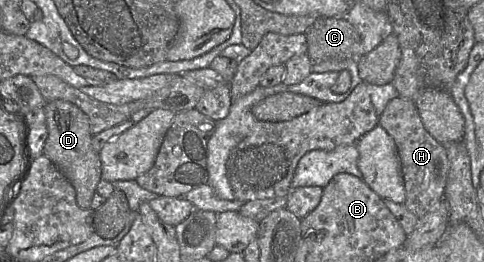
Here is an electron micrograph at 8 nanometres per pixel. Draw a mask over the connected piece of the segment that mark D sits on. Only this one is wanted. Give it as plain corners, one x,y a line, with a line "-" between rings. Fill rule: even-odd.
52,100
44,104
48,137
43,154
69,180
76,191
76,201
80,208
90,209
96,187
101,179
102,165
99,152
92,146
93,135
87,115
75,104
64,100

